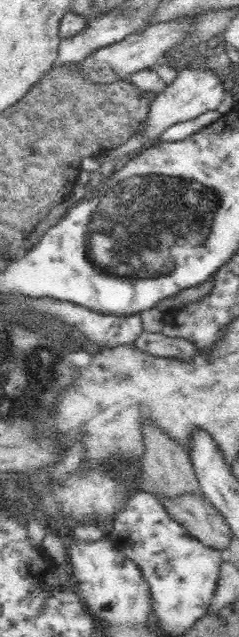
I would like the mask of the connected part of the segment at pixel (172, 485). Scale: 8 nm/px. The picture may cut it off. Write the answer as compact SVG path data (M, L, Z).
M151 418L141 420L141 436L143 436L143 444L145 444L145 452L141 456L141 468L147 476L147 484L143 484L144 491L151 493L152 488L155 488L171 497L194 491L195 493L201 493L199 482L196 480L189 458L188 448L185 448L181 442L177 442L175 438L171 438Z

